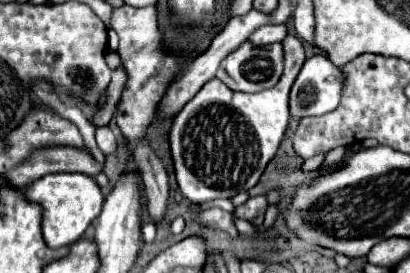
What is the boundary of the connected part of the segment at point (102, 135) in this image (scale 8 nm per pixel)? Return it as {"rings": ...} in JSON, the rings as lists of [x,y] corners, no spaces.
{"rings":[[[103,125],[103,127],[97,129],[95,139],[97,139],[97,147],[99,147],[105,155],[111,155],[111,153],[117,151],[117,139],[115,139],[113,131],[111,131],[107,125]]]}

